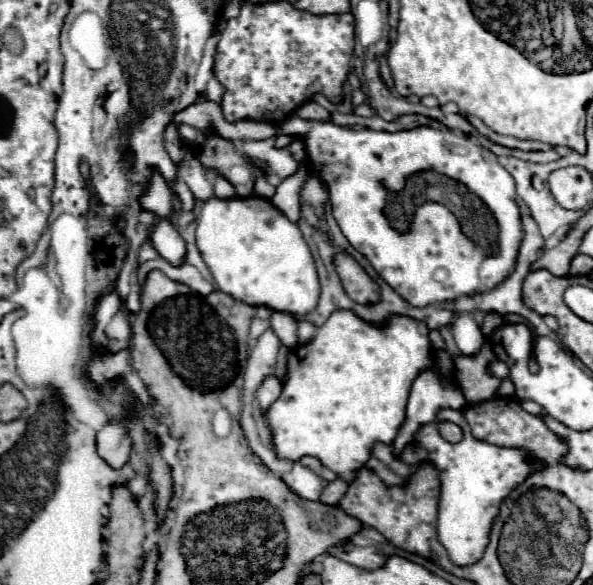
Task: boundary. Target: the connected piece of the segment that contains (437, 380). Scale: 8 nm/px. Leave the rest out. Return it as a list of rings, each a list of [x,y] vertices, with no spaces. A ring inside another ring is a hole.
[[[437,350],[435,352],[435,368],[431,370],[425,370],[419,374],[419,378],[413,382],[413,388],[411,388],[411,396],[409,396],[409,404],[407,404],[407,418],[405,418],[405,424],[401,426],[395,442],[391,444],[393,448],[393,456],[401,456],[401,452],[405,450],[405,446],[411,442],[411,438],[415,436],[415,432],[419,430],[421,424],[427,424],[427,422],[435,422],[435,414],[439,408],[463,408],[465,406],[465,398],[461,394],[459,388],[455,388],[449,380],[447,380],[447,374],[451,372],[451,366],[453,366],[453,360],[447,352],[443,350]]]

